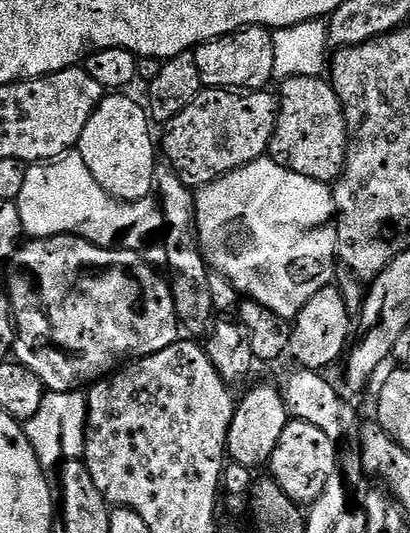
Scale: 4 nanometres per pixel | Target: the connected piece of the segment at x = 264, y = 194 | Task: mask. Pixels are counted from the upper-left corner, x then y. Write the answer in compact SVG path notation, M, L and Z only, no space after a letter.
M265 155L246 167L230 171L214 183L203 185L202 188L195 190L195 195L196 230L200 236L200 249L204 252L204 258L208 260L209 266L215 272L226 275L230 279L230 283L234 283L234 287L245 298L262 303L262 307L270 307L270 311L274 311L274 315L294 319L298 315L298 311L302 311L302 307L306 307L306 303L310 303L312 296L318 295L318 291L322 291L322 287L333 284L337 258L336 230L329 224L333 220L334 210L332 208L332 189L325 182L315 181L306 175L298 175L294 171L282 167L277 161L273 161L271 156Z

